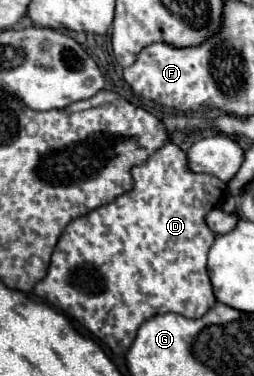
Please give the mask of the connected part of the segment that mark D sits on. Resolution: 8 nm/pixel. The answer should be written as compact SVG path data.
M166 143L144 163L132 167L132 179L132 191L74 219L64 229L54 247L46 277L34 285L38 299L76 319L118 355L130 349L138 327L146 319L168 311L196 319L216 303L206 273L206 255L216 235L204 225L204 213L218 207L228 189L218 177L188 173L184 169L184 151L172 143Z

